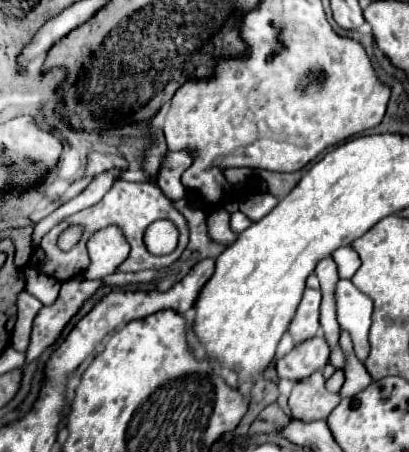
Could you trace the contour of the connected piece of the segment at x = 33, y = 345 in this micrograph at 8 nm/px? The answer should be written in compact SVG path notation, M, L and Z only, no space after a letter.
M69 279L61 285L57 301L53 305L43 307L33 321L31 341L27 347L27 363L35 361L49 345L55 343L63 327L79 311L83 301L95 293L97 287L101 287L101 281Z

